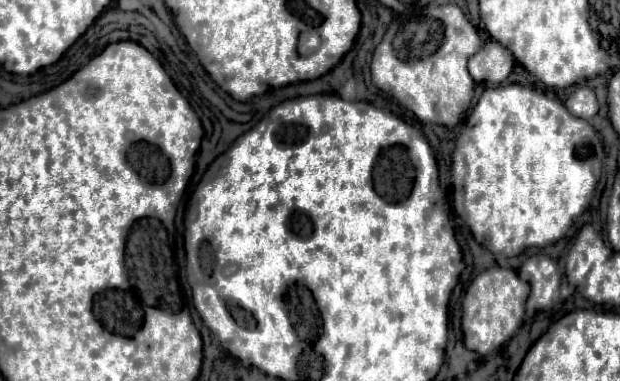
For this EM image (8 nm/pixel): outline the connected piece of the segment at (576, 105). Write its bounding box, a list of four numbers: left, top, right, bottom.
[565,87,599,119]

